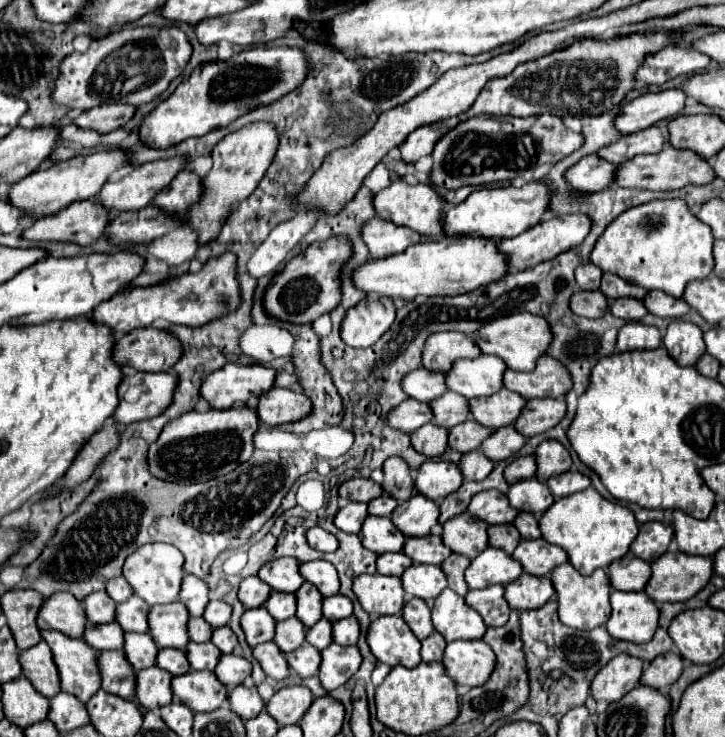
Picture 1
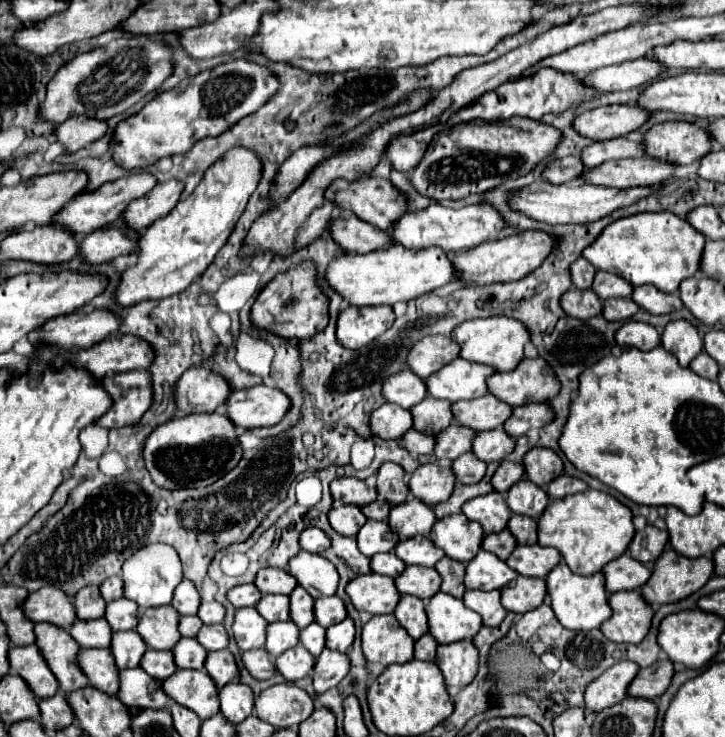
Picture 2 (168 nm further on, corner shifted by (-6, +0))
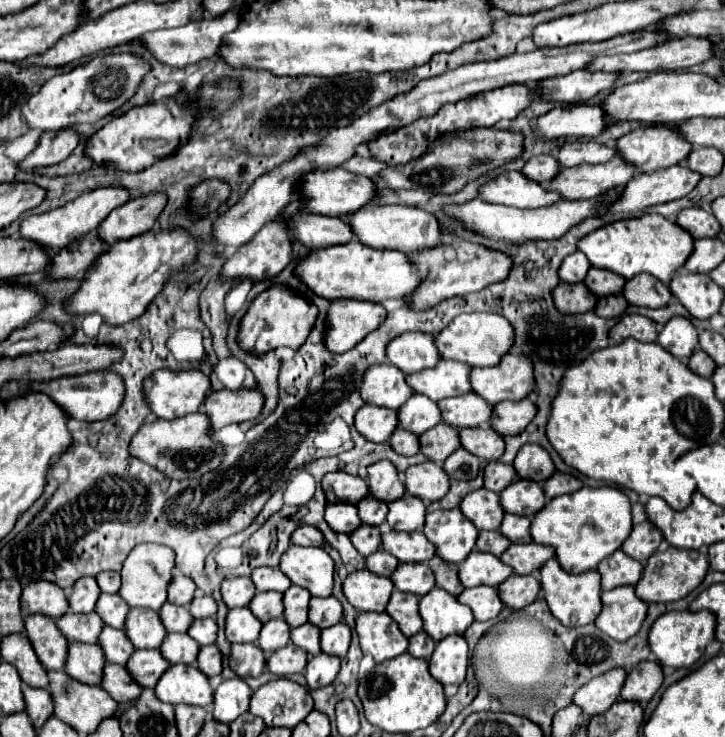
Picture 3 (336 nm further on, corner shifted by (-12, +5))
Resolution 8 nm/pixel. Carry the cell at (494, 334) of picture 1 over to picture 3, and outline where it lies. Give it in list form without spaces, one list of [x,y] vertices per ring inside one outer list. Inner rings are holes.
[[[472,312],[456,316],[438,336],[436,348],[444,360],[458,360],[468,366],[496,366],[500,358],[512,348],[512,326],[506,318],[492,312]]]

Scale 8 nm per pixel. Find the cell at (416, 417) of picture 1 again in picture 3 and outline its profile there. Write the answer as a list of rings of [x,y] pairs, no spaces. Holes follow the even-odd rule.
[[[362,406],[354,416],[356,430],[370,442],[386,442],[396,430],[396,412],[378,406]]]

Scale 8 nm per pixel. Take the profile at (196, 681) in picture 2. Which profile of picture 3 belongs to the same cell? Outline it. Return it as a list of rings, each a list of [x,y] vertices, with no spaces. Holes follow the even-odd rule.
[[[176,664],[170,666],[158,680],[156,698],[166,704],[190,704],[190,706],[208,706],[212,702],[214,690],[208,684],[208,678],[196,670],[196,666]]]

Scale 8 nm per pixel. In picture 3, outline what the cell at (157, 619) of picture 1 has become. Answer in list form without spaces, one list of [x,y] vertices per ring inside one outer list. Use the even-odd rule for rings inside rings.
[[[132,608],[124,622],[124,632],[136,648],[158,648],[164,640],[164,626],[154,610]]]

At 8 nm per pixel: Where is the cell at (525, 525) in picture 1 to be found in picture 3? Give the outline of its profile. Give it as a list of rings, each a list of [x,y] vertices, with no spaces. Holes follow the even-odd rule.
[[[504,514],[504,520],[500,524],[500,532],[514,544],[526,544],[530,542],[530,534],[528,534],[528,526],[530,526],[530,518],[520,518],[516,514]]]

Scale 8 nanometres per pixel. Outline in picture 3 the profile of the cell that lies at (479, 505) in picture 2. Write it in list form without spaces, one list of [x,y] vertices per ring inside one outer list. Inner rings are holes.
[[[486,488],[466,494],[460,502],[460,510],[478,530],[498,530],[504,518],[504,510],[498,504],[498,494]]]

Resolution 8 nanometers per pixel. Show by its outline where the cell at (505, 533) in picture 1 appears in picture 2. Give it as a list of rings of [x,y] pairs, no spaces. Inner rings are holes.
[[[504,529],[504,531],[498,531],[498,533],[486,535],[484,543],[482,543],[482,549],[490,551],[490,553],[496,553],[502,561],[506,561],[512,555],[512,551],[514,551],[516,545],[518,543],[516,543],[514,535],[508,529]]]

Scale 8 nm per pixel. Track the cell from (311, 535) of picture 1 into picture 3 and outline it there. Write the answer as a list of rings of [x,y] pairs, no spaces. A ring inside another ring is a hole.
[[[300,526],[292,532],[292,544],[296,544],[296,546],[322,546],[324,536],[314,526]]]

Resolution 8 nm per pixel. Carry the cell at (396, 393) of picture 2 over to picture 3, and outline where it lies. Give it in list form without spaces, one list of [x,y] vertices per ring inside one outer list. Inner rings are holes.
[[[374,364],[362,376],[360,396],[366,404],[398,410],[412,396],[412,390],[408,390],[400,368],[392,364]]]

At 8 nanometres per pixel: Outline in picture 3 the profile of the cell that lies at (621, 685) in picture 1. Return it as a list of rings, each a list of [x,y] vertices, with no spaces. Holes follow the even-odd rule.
[[[610,670],[608,674],[602,674],[600,678],[594,678],[592,682],[578,688],[572,698],[572,704],[580,706],[584,716],[596,716],[608,710],[608,706],[618,700],[624,678],[626,670]]]

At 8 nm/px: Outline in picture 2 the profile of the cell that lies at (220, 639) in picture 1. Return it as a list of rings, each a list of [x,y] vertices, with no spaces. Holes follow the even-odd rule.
[[[218,623],[218,625],[204,625],[196,639],[208,651],[218,651],[218,649],[226,649],[228,647],[228,633],[226,633],[222,623]]]

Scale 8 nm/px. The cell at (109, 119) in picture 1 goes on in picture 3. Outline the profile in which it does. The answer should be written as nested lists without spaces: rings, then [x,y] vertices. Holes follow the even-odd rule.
[[[56,130],[56,134],[42,134],[36,150],[32,150],[22,162],[18,162],[20,170],[34,170],[40,166],[54,166],[70,156],[70,152],[78,146],[78,134],[68,130]]]

